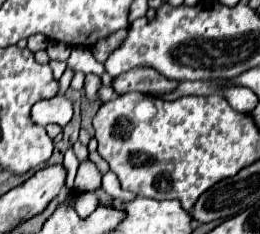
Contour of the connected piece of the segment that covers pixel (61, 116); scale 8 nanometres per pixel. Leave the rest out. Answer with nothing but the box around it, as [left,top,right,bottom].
[32,95,72,127]

